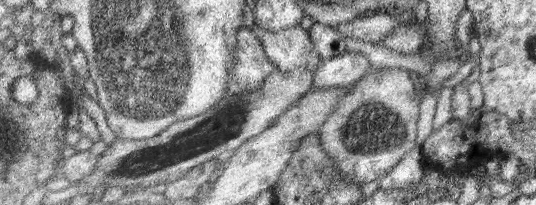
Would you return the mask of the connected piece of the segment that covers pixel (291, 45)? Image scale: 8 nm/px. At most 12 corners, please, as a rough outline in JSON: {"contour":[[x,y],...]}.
{"contour":[[256,24],[268,57],[283,72],[323,63],[309,29],[273,32]]}

